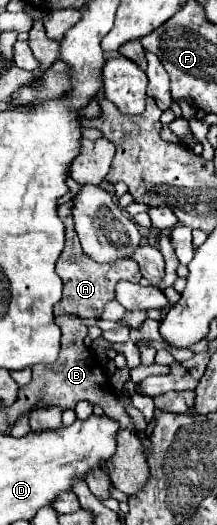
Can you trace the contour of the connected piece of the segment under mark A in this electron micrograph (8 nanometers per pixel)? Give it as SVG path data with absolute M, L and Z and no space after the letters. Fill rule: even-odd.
M64 199L64 203L60 205L60 217L66 225L66 247L62 251L62 257L58 259L56 265L56 273L60 275L62 283L64 283L64 297L60 299L56 313L70 313L70 315L78 315L78 317L86 317L86 319L100 319L102 309L108 301L112 301L116 297L114 287L120 279L128 279L132 283L138 283L142 279L142 275L138 273L138 265L134 265L134 261L130 259L118 259L114 263L96 263L92 261L80 247L78 235L74 231L74 219L72 219L72 199Z

